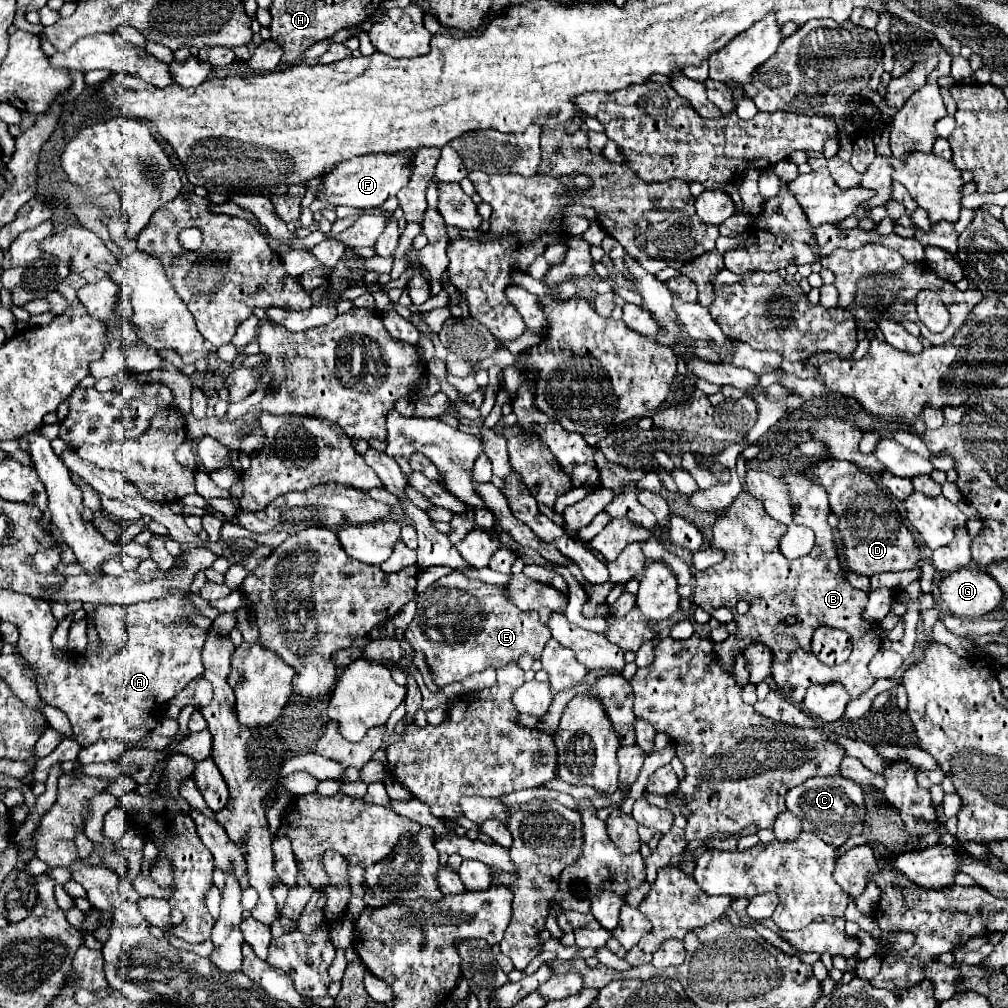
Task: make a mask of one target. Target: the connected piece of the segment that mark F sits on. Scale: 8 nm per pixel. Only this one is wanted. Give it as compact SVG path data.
M412 153L368 155L368 157L350 159L346 163L338 163L332 171L328 171L320 177L320 183L324 189L320 193L316 193L316 197L334 207L338 207L338 205L348 205L348 207L356 207L356 209L378 207L388 197L396 195L408 183L410 157L412 157Z

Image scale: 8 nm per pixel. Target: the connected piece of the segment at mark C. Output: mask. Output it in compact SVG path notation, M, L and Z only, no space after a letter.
M842 775L810 777L802 785L792 787L786 793L786 809L802 821L802 831L814 833L826 843L832 843L836 847L844 845L850 837L862 833L864 815L866 815L862 787Z

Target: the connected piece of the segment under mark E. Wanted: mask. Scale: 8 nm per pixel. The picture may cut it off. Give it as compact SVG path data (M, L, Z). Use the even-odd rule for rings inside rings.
M458 571L432 583L424 593L418 593L416 601L418 611L404 635L416 651L426 655L426 663L438 687L462 681L486 667L500 669L508 663L518 663L524 653L540 657L544 643L552 637L548 627L540 623L536 611L512 607L512 603L500 595L498 585L469 580ZM448 639L454 639L454 643Z

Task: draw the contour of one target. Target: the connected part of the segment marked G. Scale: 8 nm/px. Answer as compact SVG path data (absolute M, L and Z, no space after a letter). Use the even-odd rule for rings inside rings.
M960 569L948 575L946 583L940 583L942 601L956 617L976 619L1000 605L1000 585L978 569Z

